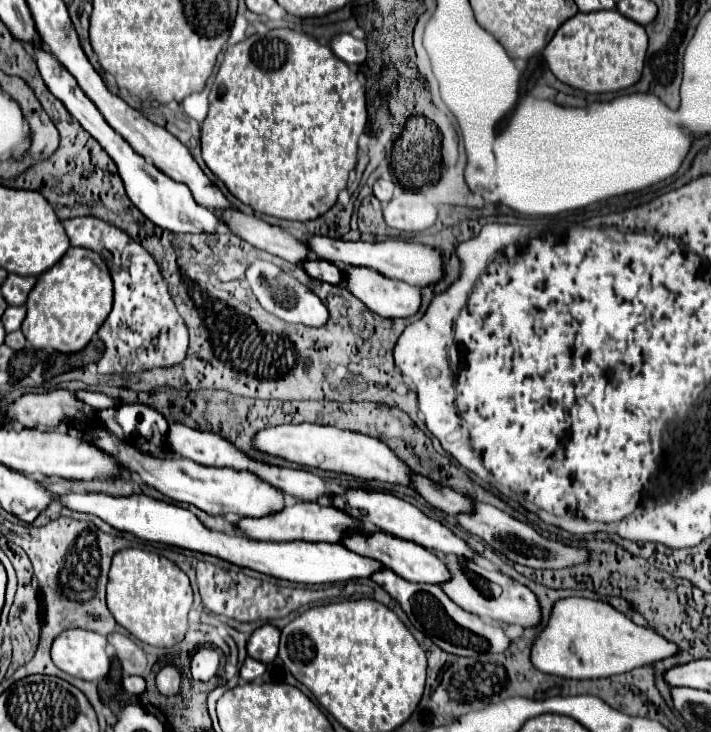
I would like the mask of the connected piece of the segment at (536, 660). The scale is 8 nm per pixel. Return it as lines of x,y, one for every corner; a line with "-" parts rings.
570,596
554,604
554,608
550,610
548,624
532,642
530,656
534,668
538,668
540,672
572,680
592,680
624,674
638,666
668,658
676,652
676,644
658,636
650,628
634,624
622,612
610,608
610,604
606,604
604,600

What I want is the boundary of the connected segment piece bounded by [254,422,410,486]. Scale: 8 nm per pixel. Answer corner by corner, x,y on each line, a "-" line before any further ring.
304,422
296,426
264,428
262,432
254,436
254,446
262,452
280,456
300,466
344,472
344,474
352,474
364,480
380,480
380,482
394,482
394,484
410,486
410,468
402,460
398,460
398,456
394,456
394,452
384,442
370,438
366,434

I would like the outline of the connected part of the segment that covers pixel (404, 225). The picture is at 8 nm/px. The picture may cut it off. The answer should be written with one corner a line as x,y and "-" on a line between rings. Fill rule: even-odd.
404,190
394,194
382,208
386,226
400,232
422,232
434,226
438,208
420,192

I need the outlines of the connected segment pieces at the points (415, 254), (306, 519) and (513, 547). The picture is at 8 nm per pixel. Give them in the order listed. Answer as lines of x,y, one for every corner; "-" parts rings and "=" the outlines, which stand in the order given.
308,234
306,244
310,244
310,252
318,258
324,258
334,264
346,264
346,266
366,266
372,268
388,278
408,282
412,286
426,286
430,282
436,282
442,278
442,256
438,250
422,246
422,244
410,244
404,240
384,240
378,244
368,242
346,242
346,240
334,240
330,236
314,236
=
298,500
296,504
290,504
282,508
282,512
264,516
264,518
240,518
236,522
236,528
246,534
252,540
264,540
264,542
292,542
292,540
310,540
310,542
340,542
342,536
352,532
356,528
354,520
334,508
334,506
322,506
318,502
=
474,500
474,512
458,514
456,520
472,536
482,538
492,550
500,552
502,556
506,556
510,562
516,562
516,564
524,564
524,566
530,566
530,568
542,568
542,570
544,568
554,568
556,570
556,568
566,568
566,566
580,564
588,558
586,550
576,550
576,548
570,548
562,542
546,540
532,526
512,518
510,514
506,514
506,512
502,512
502,510
498,510
490,504
478,502
478,500

